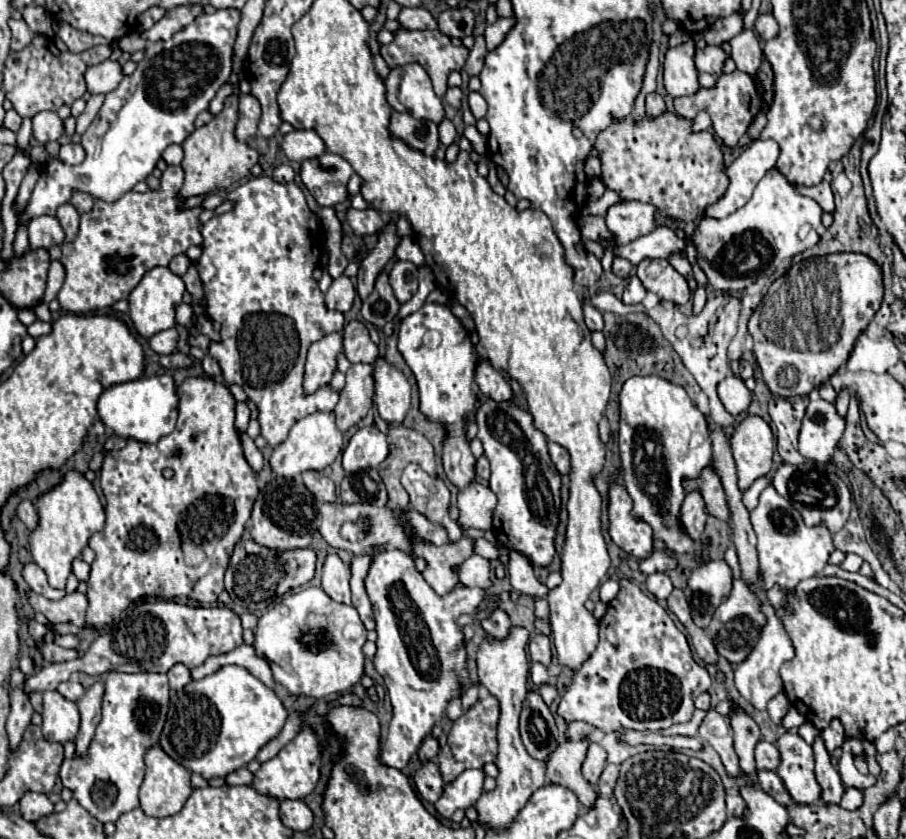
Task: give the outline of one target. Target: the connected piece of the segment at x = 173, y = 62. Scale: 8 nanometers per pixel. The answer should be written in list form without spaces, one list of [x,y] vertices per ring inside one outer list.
[[[218,9],[212,15],[206,15],[206,13],[200,15],[198,19],[194,19],[194,23],[190,23],[190,27],[184,27],[182,31],[178,31],[170,41],[150,43],[136,71],[132,75],[126,75],[122,83],[106,95],[108,101],[104,101],[98,113],[98,119],[94,119],[88,131],[84,133],[84,149],[86,149],[84,163],[66,165],[66,163],[52,161],[50,165],[42,165],[40,179],[20,219],[28,223],[32,217],[56,215],[56,209],[62,203],[70,201],[72,189],[86,191],[96,199],[116,201],[126,191],[130,191],[138,181],[146,179],[154,171],[158,159],[162,157],[162,151],[172,143],[182,143],[194,131],[194,121],[198,113],[208,109],[208,103],[212,101],[212,97],[228,81],[232,71],[230,47],[234,47],[238,19],[240,19],[238,9]]]

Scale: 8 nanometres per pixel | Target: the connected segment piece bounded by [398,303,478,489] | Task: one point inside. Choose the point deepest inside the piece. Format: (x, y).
(437, 348)

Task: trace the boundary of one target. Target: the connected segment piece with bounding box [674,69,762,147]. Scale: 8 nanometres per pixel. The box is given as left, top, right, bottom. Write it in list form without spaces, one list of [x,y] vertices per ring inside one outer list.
[[[738,69],[732,73],[720,73],[716,77],[716,85],[710,89],[700,87],[696,95],[674,99],[674,109],[684,119],[694,119],[700,111],[706,111],[712,119],[714,135],[728,147],[734,147],[738,143],[740,135],[746,133],[746,129],[752,123],[754,113],[760,109],[760,105],[762,105],[762,97],[754,85],[754,79],[748,73],[738,71]]]

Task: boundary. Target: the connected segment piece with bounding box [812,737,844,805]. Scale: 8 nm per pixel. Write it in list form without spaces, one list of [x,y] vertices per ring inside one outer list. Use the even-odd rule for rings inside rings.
[[[820,737],[814,741],[812,747],[814,747],[814,757],[816,757],[816,779],[822,787],[822,801],[828,805],[838,805],[844,795],[842,779],[840,779],[836,767],[832,767],[830,755]]]

